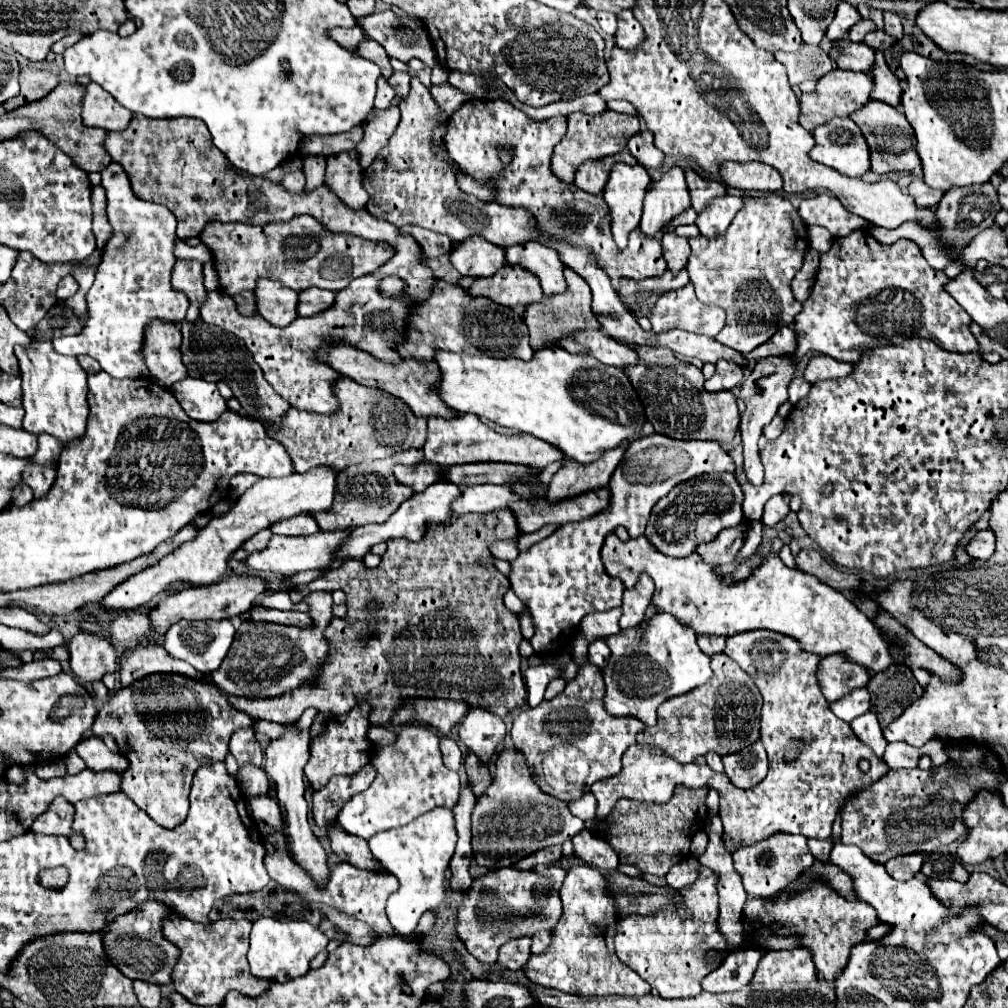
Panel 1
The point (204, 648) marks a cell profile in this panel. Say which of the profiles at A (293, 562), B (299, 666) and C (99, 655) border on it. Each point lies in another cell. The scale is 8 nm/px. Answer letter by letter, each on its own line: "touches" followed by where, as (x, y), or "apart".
A: apart
B: touches (226, 654)
C: apart

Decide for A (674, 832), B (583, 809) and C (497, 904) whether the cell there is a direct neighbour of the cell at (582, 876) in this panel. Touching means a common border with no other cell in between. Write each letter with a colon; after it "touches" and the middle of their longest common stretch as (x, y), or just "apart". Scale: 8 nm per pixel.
A: apart
B: apart
C: touches (561, 885)

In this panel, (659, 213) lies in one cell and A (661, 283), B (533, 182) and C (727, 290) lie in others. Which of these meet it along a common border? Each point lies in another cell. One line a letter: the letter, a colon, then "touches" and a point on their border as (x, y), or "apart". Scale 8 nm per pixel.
A: apart
B: touches (646, 235)
C: apart

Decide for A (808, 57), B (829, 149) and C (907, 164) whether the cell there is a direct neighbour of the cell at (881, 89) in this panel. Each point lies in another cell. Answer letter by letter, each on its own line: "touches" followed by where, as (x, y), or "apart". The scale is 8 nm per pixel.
A: apart
B: apart
C: touches (886, 102)

